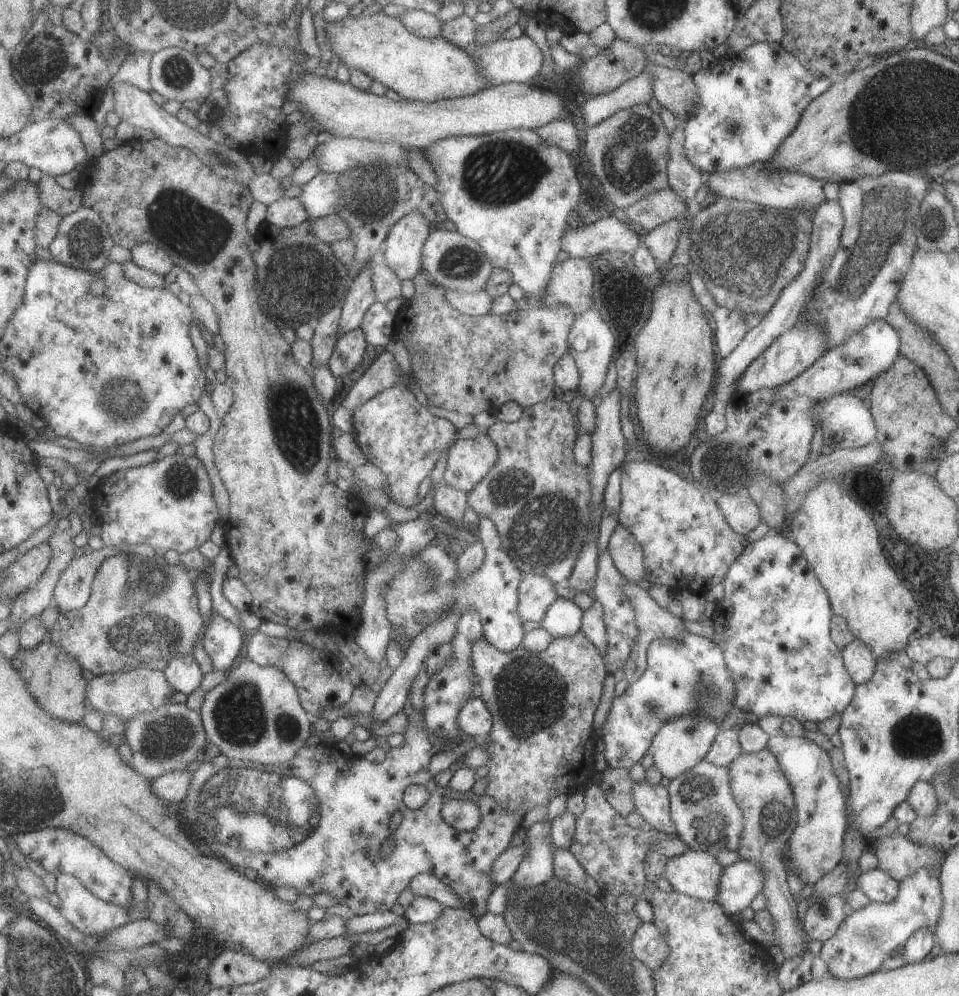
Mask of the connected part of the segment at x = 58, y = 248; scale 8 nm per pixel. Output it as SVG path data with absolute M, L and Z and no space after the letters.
M82 205L79 210L62 217L59 234L49 248L52 258L62 265L78 268L78 271L94 273L103 270L110 263L109 254L113 246L117 245L109 232L102 216L95 209Z

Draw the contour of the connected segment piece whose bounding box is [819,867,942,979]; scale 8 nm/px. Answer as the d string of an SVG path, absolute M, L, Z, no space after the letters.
M940 867L918 868L915 872L907 875L901 882L898 882L894 899L889 902L869 901L863 908L848 910L843 922L837 927L835 934L822 942L819 956L823 959L829 974L838 979L859 978L872 972L879 971L887 966L892 953L903 946L904 942L917 929L927 929L933 934L939 920L942 907L942 894L940 893Z

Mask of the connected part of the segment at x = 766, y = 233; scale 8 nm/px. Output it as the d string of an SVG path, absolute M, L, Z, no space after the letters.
M719 195L716 198L715 202L711 202L709 206L705 204L705 208L700 208L689 219L688 257L698 263L696 272L701 276L717 307L738 310L744 314L767 312L781 289L799 274L803 266L809 248L812 214L803 209L765 208L733 197Z

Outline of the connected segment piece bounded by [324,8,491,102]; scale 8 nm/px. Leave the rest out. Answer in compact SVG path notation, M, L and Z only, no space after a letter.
M376 8L351 11L346 17L328 22L324 27L331 51L340 57L340 62L347 65L350 70L362 70L387 89L398 93L403 99L437 102L472 95L491 85L480 73L470 50L449 42L444 36L434 39L421 38L413 34L399 17L388 16Z

